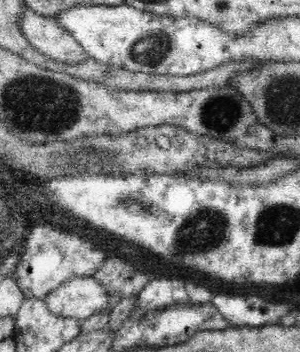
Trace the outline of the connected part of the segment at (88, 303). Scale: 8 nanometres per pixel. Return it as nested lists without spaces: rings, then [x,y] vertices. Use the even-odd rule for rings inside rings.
[[[94,276],[69,279],[44,297],[50,313],[84,321],[109,308],[109,295]]]

